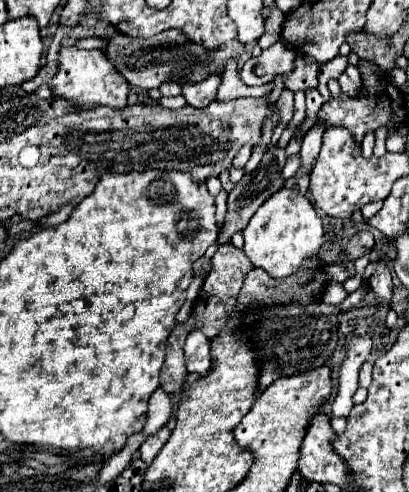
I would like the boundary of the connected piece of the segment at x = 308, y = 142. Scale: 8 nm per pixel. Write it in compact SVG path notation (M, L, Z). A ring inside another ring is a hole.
M323 123L315 125L303 139L303 145L301 145L301 167L313 167L315 165L315 159L319 155L319 149L321 149L321 139L323 139L323 133L325 133L325 127Z

